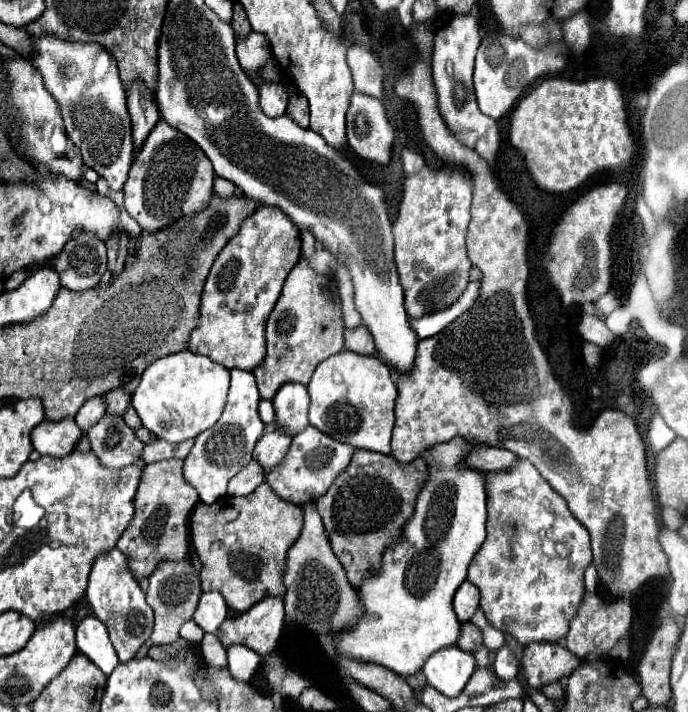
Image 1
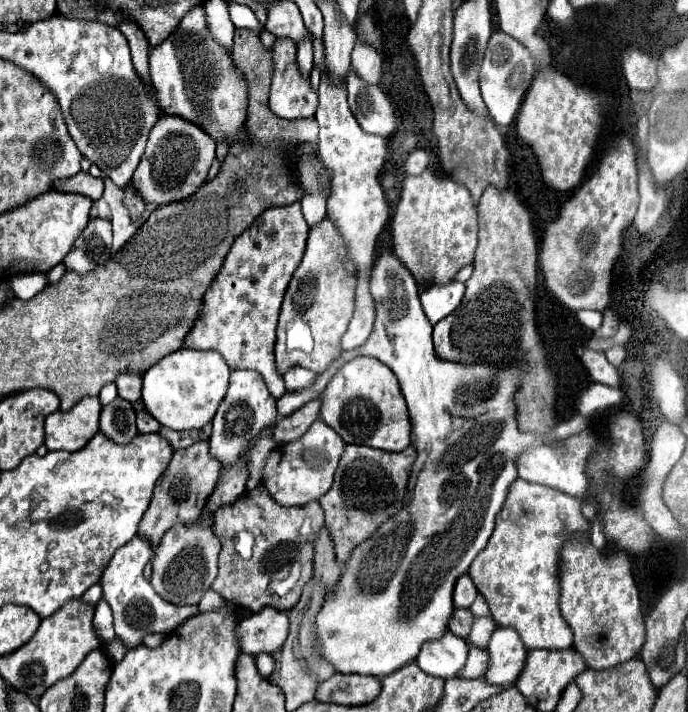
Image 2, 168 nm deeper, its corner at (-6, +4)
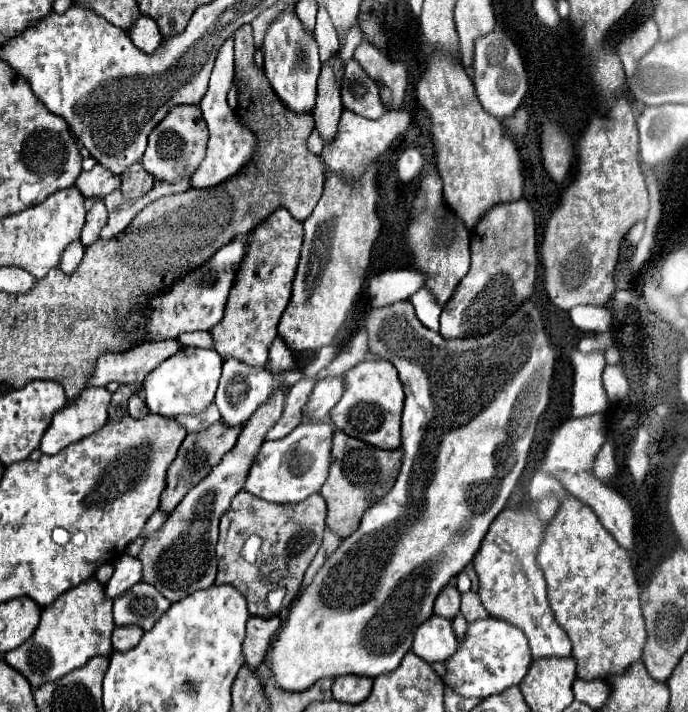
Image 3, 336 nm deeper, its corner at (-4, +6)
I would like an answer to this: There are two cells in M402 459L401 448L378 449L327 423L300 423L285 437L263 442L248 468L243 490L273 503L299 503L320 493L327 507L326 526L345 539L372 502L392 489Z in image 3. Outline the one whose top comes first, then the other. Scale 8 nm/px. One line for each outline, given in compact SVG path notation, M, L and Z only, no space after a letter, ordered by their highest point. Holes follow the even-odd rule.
M300 423L285 437L266 440L248 468L243 490L273 503L299 503L320 493L329 476L334 430L327 423Z
M335 429L331 458L329 476L321 487L320 495L325 499L327 507L326 526L345 539L358 527L365 510L372 502L379 500L392 489L396 476L399 476L403 451L401 448L378 449L374 445L368 445L365 441Z

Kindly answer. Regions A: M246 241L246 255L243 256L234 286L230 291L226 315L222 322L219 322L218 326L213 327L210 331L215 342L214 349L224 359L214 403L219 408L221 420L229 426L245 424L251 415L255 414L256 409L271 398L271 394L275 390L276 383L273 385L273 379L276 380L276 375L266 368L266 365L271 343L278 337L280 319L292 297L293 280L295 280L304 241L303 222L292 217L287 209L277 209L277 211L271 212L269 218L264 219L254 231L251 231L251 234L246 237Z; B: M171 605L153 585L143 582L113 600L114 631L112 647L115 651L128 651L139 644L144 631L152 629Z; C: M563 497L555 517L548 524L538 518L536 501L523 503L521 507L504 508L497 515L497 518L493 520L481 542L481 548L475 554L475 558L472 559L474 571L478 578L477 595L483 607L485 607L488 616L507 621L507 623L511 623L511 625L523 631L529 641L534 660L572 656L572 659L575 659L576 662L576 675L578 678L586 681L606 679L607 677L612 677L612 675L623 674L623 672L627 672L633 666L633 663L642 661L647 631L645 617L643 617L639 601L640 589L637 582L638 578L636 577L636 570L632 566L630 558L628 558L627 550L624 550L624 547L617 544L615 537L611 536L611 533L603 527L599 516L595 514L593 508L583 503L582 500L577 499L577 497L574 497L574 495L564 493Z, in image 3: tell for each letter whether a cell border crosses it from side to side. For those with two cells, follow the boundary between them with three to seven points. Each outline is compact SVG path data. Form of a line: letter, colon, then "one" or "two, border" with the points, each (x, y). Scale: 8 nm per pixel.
A: two, border (224, 360), (232, 356), (242, 359), (251, 365), (265, 367)
B: two, border (116, 626), (138, 624), (144, 630)
C: two, border (547, 524), (535, 551), (535, 562), (545, 580), (548, 605), (571, 643), (572, 655)

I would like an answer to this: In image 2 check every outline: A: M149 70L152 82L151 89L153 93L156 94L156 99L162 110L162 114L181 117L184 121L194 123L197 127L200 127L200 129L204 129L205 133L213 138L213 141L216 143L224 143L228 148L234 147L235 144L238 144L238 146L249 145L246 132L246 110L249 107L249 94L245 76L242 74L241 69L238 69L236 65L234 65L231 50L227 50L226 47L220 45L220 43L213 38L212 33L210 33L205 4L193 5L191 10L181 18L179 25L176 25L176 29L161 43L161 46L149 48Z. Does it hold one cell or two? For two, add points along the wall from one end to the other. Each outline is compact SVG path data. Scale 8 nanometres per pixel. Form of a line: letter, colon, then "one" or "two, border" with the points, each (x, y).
A: one

